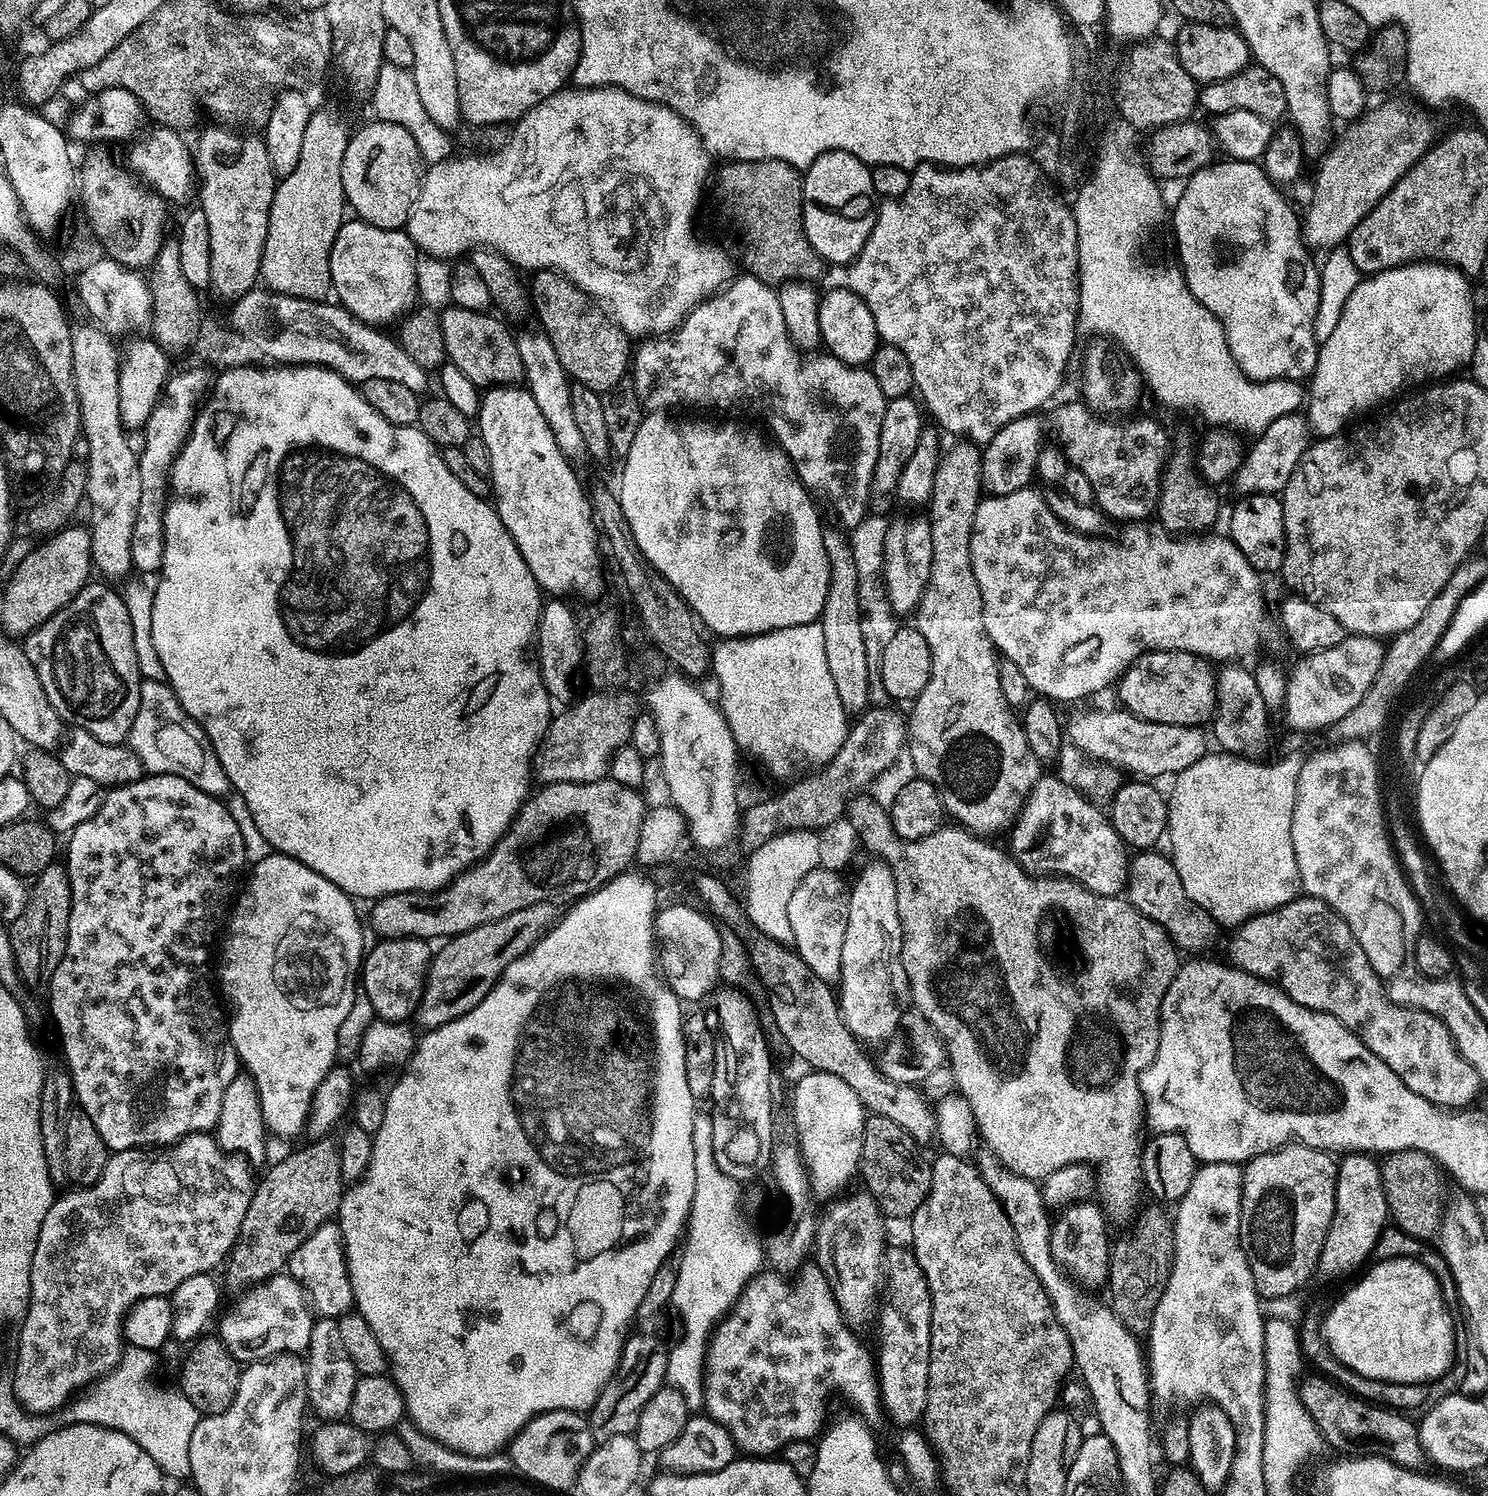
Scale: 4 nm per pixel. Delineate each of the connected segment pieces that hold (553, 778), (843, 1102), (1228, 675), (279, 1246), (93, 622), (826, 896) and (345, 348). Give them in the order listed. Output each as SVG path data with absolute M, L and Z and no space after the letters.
M592 690L589 696L581 695L575 702L569 703L565 712L557 711L548 723L548 732L538 748L538 776L544 784L561 784L562 782L594 782L609 775L612 755L625 747L632 738L632 723L638 715L638 707L622 690Z
M815 1070L805 1073L792 1092L792 1124L796 1127L794 1143L800 1149L811 1195L828 1202L839 1197L851 1182L852 1175L857 1175L866 1109L858 1094L854 1094L842 1078Z
M1224 666L1219 669L1216 683L1216 711L1210 721L1210 736L1223 751L1233 756L1263 757L1268 748L1270 713L1262 702L1261 691L1251 671L1244 666Z
M335 1139L312 1140L305 1148L282 1157L277 1164L270 1164L267 1165L268 1173L255 1181L250 1210L246 1210L246 1218L242 1218L240 1239L226 1257L222 1279L225 1289L247 1290L271 1276L281 1275L294 1250L298 1250L318 1226L329 1223L340 1211L346 1182L342 1178Z
M95 582L85 584L81 588L80 593L69 604L59 608L45 624L35 628L33 632L29 632L23 641L22 647L24 653L30 658L34 670L38 670L38 678L42 682L42 690L46 690L46 698L54 706L54 710L58 710L61 720L67 722L72 728L81 728L90 734L94 734L94 738L98 738L98 742L123 744L127 741L130 734L130 726L134 722L134 714L138 714L140 681L142 677L138 670L138 658L134 654L134 630L130 626L130 614L126 614L126 602L119 591L115 592L114 589L107 588L104 584L95 584Z
M817 866L798 884L787 910L791 932L795 936L796 952L810 966L812 972L831 984L840 979L841 946L848 914L850 888L842 877L844 876L839 871Z
M257 286L245 296L239 296L231 308L231 327L259 341L266 352L272 353L272 362L277 365L328 368L330 371L339 374L343 380L357 386L365 384L370 378L390 378L390 382L402 382L402 386L414 390L417 394L424 394L429 391L429 389L427 390L429 373L422 366L418 366L418 362L414 362L414 358L410 358L410 354L406 354L406 350L400 343L393 337L391 340L384 333L387 331L371 324L364 324L357 316L351 316L339 303L283 296Z

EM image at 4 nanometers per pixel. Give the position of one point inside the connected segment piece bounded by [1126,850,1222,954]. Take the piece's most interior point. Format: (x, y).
(1154, 888)

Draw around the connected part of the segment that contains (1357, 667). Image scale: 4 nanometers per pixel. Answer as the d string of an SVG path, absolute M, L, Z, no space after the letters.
M1348 634L1338 646L1330 646L1330 650L1307 653L1288 676L1288 693L1282 712L1288 715L1289 726L1300 732L1316 732L1319 728L1331 729L1333 724L1346 718L1346 714L1362 702L1366 690L1370 690L1385 651L1385 645L1377 637Z

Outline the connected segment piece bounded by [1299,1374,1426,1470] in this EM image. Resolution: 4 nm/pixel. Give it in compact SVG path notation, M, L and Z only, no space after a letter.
M1305 1375L1299 1390L1302 1402L1310 1418L1314 1418L1327 1447L1329 1444L1330 1447L1344 1452L1340 1454L1380 1456L1392 1464L1397 1464L1399 1468L1420 1470L1425 1467L1423 1464L1426 1463L1426 1455L1420 1445L1419 1430L1413 1421L1407 1419L1405 1413L1362 1400L1341 1388L1327 1375L1319 1375Z

